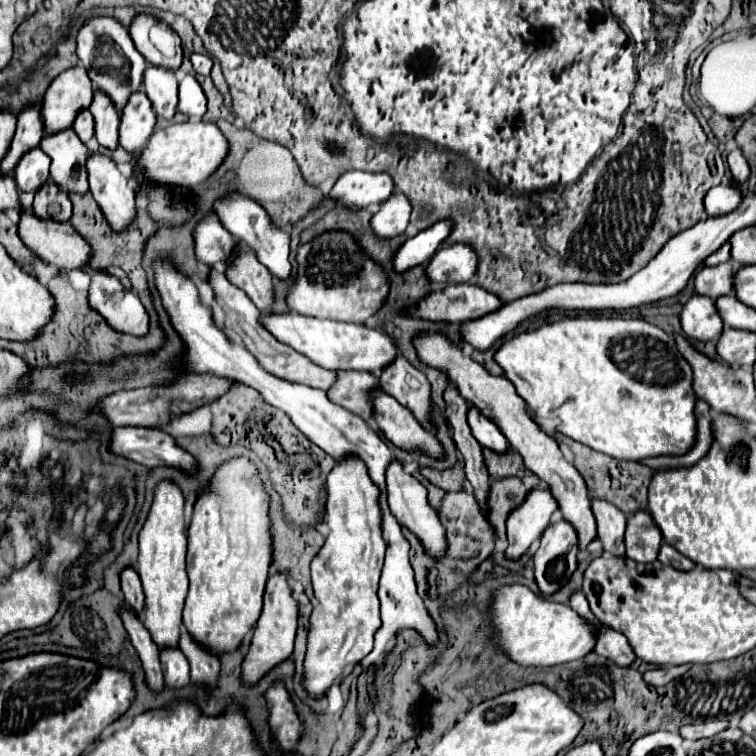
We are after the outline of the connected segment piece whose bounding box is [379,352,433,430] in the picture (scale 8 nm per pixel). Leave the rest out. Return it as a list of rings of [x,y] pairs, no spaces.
[[[399,352],[393,362],[389,362],[381,370],[381,388],[391,394],[399,404],[413,410],[415,418],[421,422],[425,430],[433,430],[431,426],[431,386],[421,370],[411,366],[405,356]]]

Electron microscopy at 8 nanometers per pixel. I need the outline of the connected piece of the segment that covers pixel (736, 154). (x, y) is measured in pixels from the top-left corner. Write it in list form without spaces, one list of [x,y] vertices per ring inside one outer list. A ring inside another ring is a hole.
[[[735,148],[735,150],[729,152],[727,164],[729,164],[729,170],[731,170],[735,182],[743,184],[749,178],[749,166],[747,166],[747,162],[745,162],[745,158],[743,158],[743,154],[741,154],[739,148]]]

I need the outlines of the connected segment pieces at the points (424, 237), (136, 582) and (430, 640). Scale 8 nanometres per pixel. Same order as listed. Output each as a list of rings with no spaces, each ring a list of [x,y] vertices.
[[[441,220],[431,228],[419,232],[415,238],[405,240],[401,248],[393,254],[393,270],[401,274],[413,266],[425,264],[433,256],[433,252],[441,246],[441,242],[449,236],[449,230],[451,230],[451,222]]]
[[[133,566],[123,568],[123,572],[121,572],[121,590],[125,594],[125,602],[133,610],[137,610],[137,614],[139,614],[143,610],[143,606],[145,606],[145,596],[143,596],[139,574],[137,574],[137,570]]]
[[[385,494],[381,496],[381,510],[385,510],[385,520],[383,524],[383,534],[385,534],[385,542],[387,542],[387,556],[385,556],[385,566],[383,566],[383,574],[381,574],[381,584],[379,584],[379,602],[381,602],[381,620],[383,626],[377,630],[375,634],[375,646],[369,652],[369,656],[363,660],[365,666],[377,662],[383,656],[383,650],[387,648],[389,640],[393,640],[393,634],[397,634],[399,626],[409,626],[413,630],[417,630],[421,634],[421,638],[425,640],[427,646],[435,646],[439,642],[439,630],[435,620],[429,616],[421,596],[417,594],[417,586],[415,586],[415,578],[413,578],[413,568],[409,564],[409,542],[405,540],[405,536],[401,534],[401,526],[397,524],[397,520],[393,518],[393,514],[389,514],[387,506],[385,506]]]

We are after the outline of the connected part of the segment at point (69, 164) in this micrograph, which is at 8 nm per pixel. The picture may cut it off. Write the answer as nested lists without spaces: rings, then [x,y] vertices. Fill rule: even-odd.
[[[73,128],[43,136],[41,150],[51,158],[51,180],[59,184],[61,190],[81,196],[89,192],[87,160],[93,152],[77,138]]]

